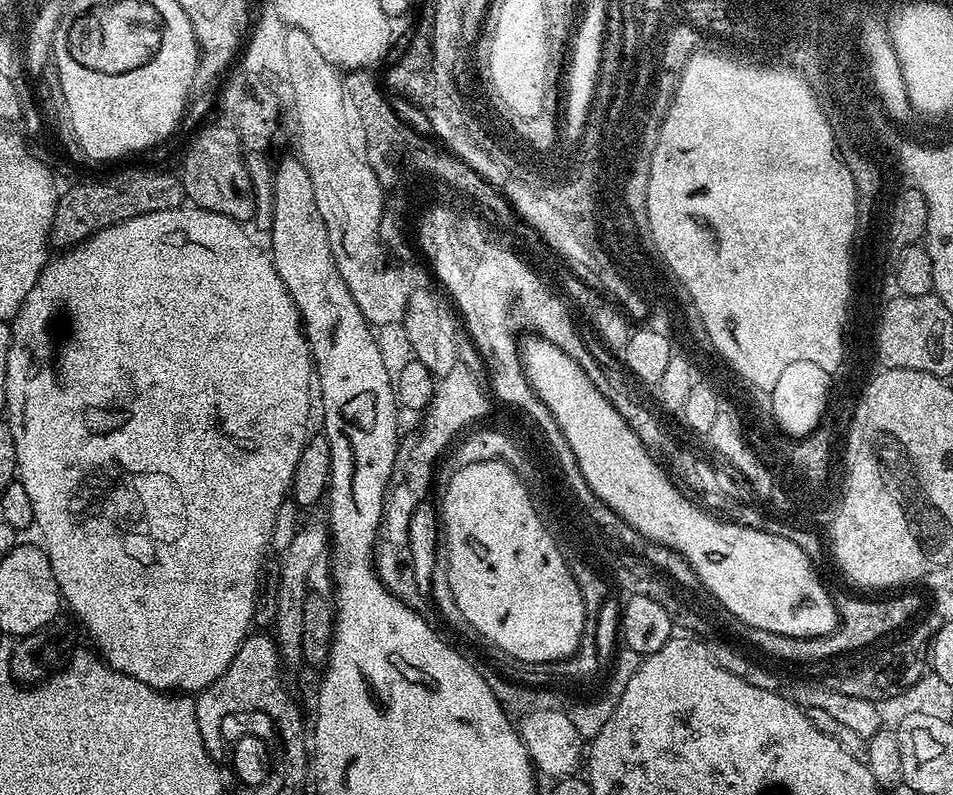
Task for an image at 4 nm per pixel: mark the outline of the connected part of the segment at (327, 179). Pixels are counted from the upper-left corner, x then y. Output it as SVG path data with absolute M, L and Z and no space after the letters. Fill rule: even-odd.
M289 27L285 38L288 59L286 79L288 78L288 84L292 87L292 108L296 111L296 144L300 147L298 158L310 174L310 182L314 186L314 202L318 202L318 214L322 214L322 222L326 222L330 250L334 254L338 274L342 274L342 282L346 282L350 294L354 294L354 302L358 302L358 310L362 310L369 324L377 329L384 328L387 324L399 325L404 319L408 300L414 291L414 268L384 268L382 264L382 254L376 244L376 226L378 214L384 214L386 211L386 191L379 184L367 160L363 126L356 117L354 102L347 92L345 77L329 60L322 58L318 46L314 46L310 36L302 30Z

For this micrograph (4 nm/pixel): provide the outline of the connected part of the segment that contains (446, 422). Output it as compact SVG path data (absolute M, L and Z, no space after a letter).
M457 362L454 370L450 370L450 374L439 377L436 393L432 395L431 404L428 405L423 415L419 417L419 423L411 430L405 431L400 437L400 444L396 448L396 456L406 458L406 466L408 466L406 472L408 470L418 470L418 472L412 472L412 474L418 474L416 480L422 478L422 482L429 489L434 484L432 467L435 466L436 459L443 454L444 447L446 447L446 452L449 445L457 439L456 432L461 431L460 433L463 433L469 426L480 422L475 422L475 420L482 419L488 412L488 398L490 399L490 396L483 387L476 392L476 389L482 386L479 379L472 384L472 381L477 378L468 364L464 365L464 362Z

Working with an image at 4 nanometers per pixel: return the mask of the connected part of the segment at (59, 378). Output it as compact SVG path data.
M185 206L174 210L158 210L150 214L142 214L138 218L130 218L126 222L118 222L109 228L98 230L93 236L87 236L75 248L67 249L60 257L49 259L45 264L38 282L34 282L34 290L26 294L22 306L12 317L12 341L6 358L6 372L2 377L4 383L4 408L8 411L6 422L10 426L10 434L14 434L14 450L16 451L16 471L22 486L26 486L26 495L34 506L34 528L40 531L42 547L48 553L48 561L54 570L54 578L60 587L63 603L88 627L88 636L93 640L95 651L99 653L105 664L122 674L130 674L130 678L138 678L146 686L156 688L165 694L199 694L219 678L239 648L250 635L248 627L252 624L252 615L256 612L256 583L260 580L260 563L264 560L264 551L269 551L274 530L274 518L278 514L278 506L289 499L294 466L298 466L298 454L302 454L304 441L310 435L308 429L308 411L314 400L314 365L312 351L308 349L308 339L304 337L304 329L300 323L300 312L290 298L282 278L274 270L272 257L264 252L244 233L245 225L231 220L222 214L210 210Z

